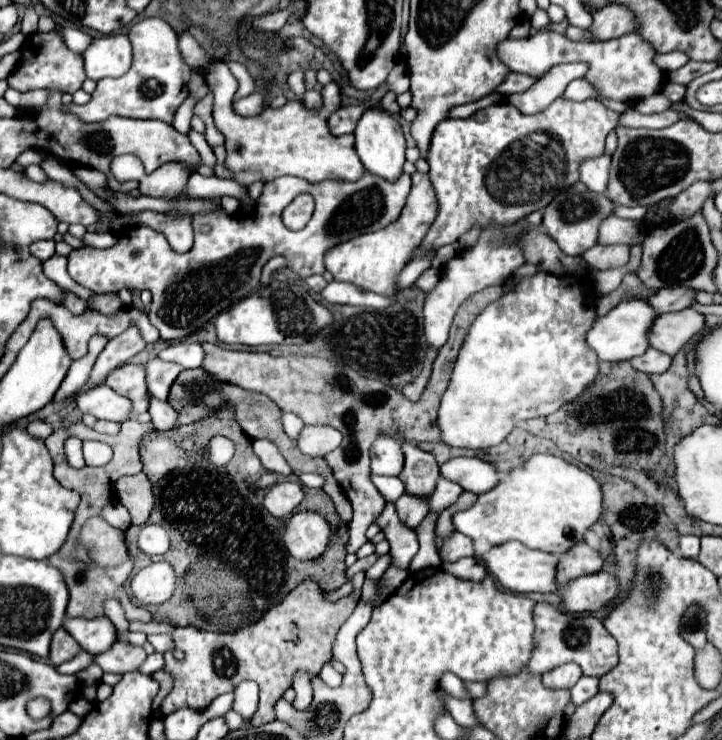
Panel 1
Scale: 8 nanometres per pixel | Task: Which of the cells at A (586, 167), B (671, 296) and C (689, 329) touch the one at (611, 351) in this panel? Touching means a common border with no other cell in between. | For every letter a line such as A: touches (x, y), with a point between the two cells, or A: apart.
A: apart
B: touches (651, 306)
C: touches (648, 330)

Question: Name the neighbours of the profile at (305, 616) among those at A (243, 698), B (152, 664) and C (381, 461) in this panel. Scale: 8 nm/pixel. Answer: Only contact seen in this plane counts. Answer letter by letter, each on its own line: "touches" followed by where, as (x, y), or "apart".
A: touches (258, 693)
B: touches (163, 660)
C: apart

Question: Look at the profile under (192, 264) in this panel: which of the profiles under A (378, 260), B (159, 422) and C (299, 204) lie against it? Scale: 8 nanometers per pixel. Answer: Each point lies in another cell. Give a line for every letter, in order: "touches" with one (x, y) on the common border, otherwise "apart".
A: touches (371, 231)
B: apart
C: touches (289, 203)

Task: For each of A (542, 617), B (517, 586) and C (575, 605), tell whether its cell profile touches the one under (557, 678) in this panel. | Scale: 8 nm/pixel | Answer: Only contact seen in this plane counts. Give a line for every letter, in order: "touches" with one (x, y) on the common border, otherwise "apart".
A: touches (564, 664)
B: apart
C: apart

